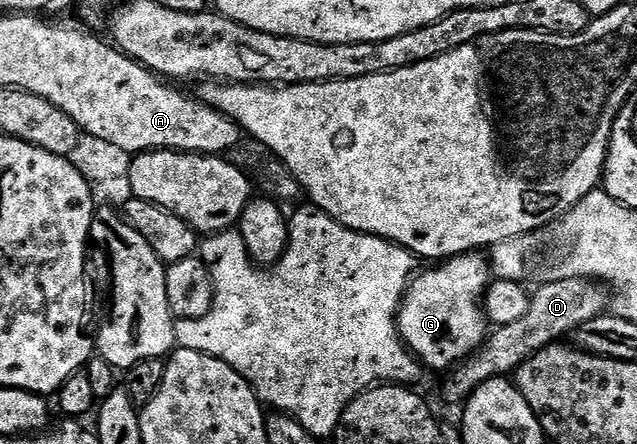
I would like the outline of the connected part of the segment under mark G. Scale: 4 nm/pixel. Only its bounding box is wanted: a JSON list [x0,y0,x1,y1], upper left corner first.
[396,254,490,372]

